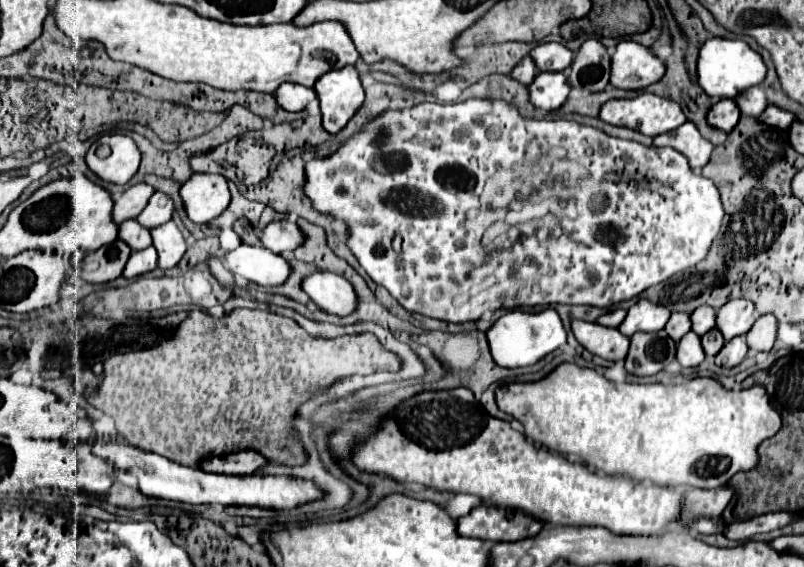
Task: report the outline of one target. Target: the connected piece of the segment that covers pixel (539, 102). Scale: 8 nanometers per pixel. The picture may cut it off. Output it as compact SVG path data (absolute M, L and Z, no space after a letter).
M563 71L539 73L535 81L529 85L531 103L545 111L557 111L563 107L571 93L571 85L567 85L567 75Z

